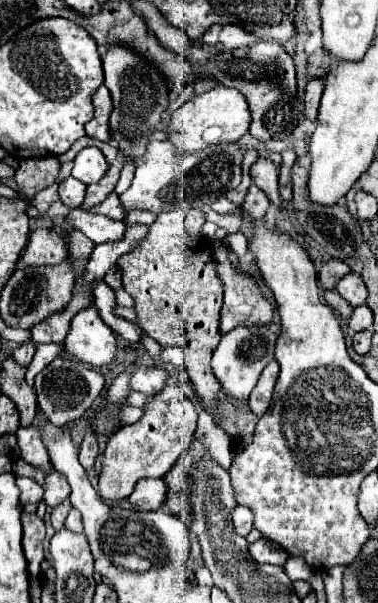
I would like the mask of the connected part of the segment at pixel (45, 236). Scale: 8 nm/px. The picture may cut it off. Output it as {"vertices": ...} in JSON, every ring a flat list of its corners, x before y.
{"vertices":[[38,229,32,233,30,243,16,263,16,269,26,269,34,265,60,265,68,259,64,239,52,229]]}

